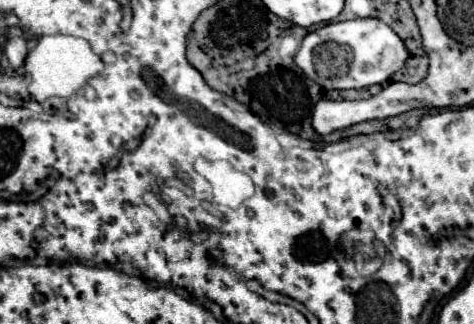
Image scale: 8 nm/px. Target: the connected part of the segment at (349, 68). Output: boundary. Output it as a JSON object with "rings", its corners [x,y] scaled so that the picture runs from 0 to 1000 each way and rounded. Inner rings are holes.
{"rings":[[[749,56],[736,68],[698,68],[639,117],[622,198],[686,278],[732,278],[804,259],[825,241],[859,185],[850,123],[795,56]]]}

